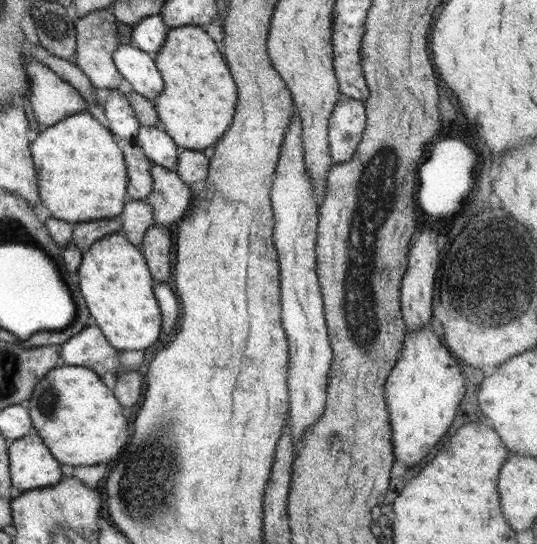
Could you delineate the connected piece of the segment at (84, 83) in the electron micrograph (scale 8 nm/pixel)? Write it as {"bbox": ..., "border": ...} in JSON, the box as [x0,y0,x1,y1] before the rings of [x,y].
{"bbox":[27,46,96,105],"border":[[[28,46],[27,55],[39,61],[42,60],[48,68],[51,68],[58,76],[61,76],[62,80],[65,80],[65,82],[68,82],[76,89],[84,97],[88,105],[96,104],[96,88],[90,84],[90,78],[84,74],[83,70],[76,63],[72,64],[67,60],[47,53],[43,47],[37,47],[36,51],[39,52],[36,54],[35,52],[32,54],[31,51],[31,46]]]}

